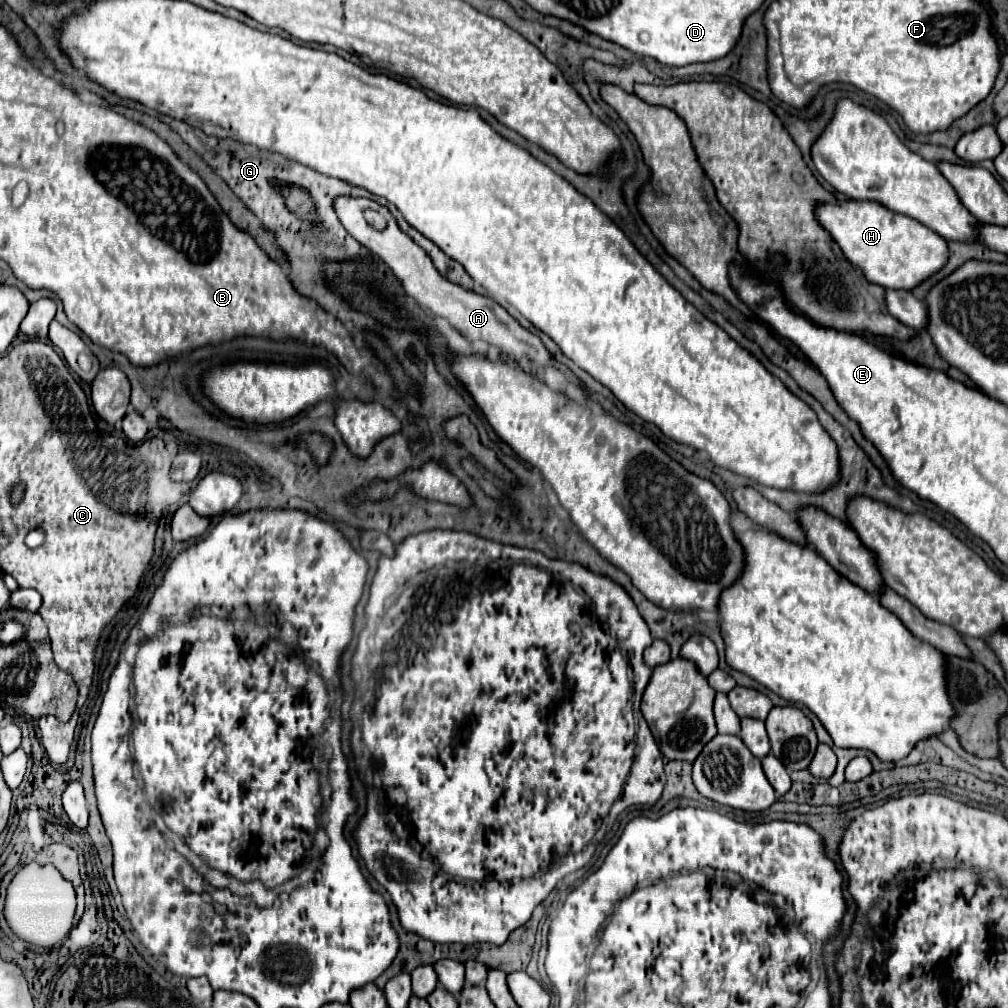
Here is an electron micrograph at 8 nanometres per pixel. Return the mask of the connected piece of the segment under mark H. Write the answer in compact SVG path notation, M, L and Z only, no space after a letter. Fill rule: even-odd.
M843 201L839 205L817 205L819 223L839 243L845 257L861 267L867 281L885 289L913 291L921 281L929 279L947 265L949 247L943 237L937 237L925 225L911 217L891 213L873 201Z

